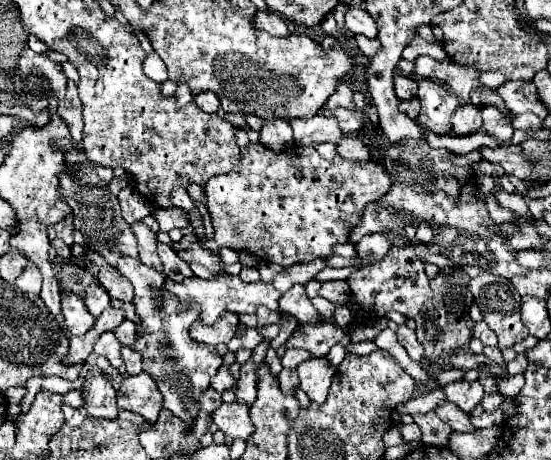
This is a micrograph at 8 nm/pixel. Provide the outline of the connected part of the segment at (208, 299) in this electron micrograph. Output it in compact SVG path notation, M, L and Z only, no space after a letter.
M220 275L220 277L214 277L214 279L188 277L182 283L174 283L172 279L168 279L166 285L164 285L164 289L172 291L180 301L188 301L188 305L198 303L200 309L202 309L200 319L204 323L208 323L208 325L212 321L216 321L226 311L234 311L234 313L254 313L256 307L260 307L260 305L264 305L264 307L268 307L272 311L278 311L278 299L280 299L280 293L274 289L272 283L264 283L264 281L244 283L236 275Z

